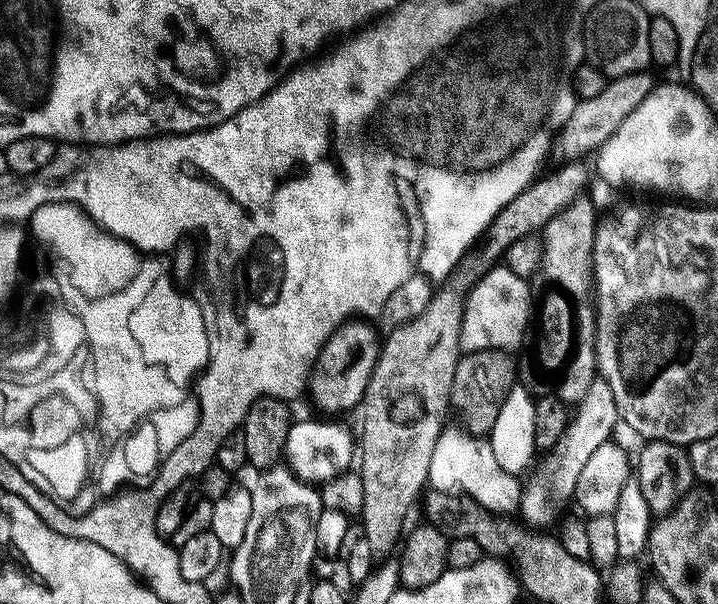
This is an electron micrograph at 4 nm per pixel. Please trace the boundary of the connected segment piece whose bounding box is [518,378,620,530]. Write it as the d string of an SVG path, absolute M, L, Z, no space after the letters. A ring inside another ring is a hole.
M597 378L586 390L583 402L575 405L571 413L568 428L562 434L562 438L554 451L551 453L552 460L544 464L544 469L533 478L529 484L523 485L520 493L519 515L524 515L524 520L528 524L533 524L536 530L544 530L552 520L552 515L556 512L556 496L560 500L571 501L573 499L578 474L582 474L582 469L586 467L586 461L598 450L598 446L609 443L613 439L612 431L620 420L620 412L616 408L616 397L611 394L610 386L606 381ZM595 400L600 400L600 408L587 408L587 404L592 404Z

